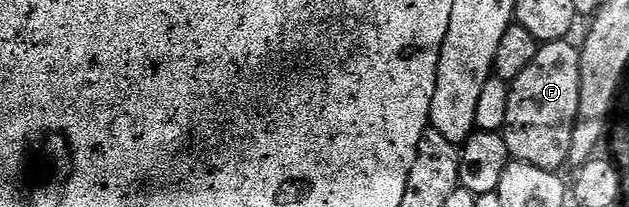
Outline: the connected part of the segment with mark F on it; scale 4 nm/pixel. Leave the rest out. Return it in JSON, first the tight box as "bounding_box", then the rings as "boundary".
{"bounding_box":[504,39,582,172],"boundary":[[[569,39],[557,40],[539,47],[532,66],[524,70],[510,84],[508,98],[508,118],[504,135],[506,145],[514,160],[523,160],[525,164],[540,166],[540,170],[558,172],[570,160],[570,143],[574,133],[574,123],[580,110],[580,74],[582,73],[582,54],[577,47],[570,45]]]}

